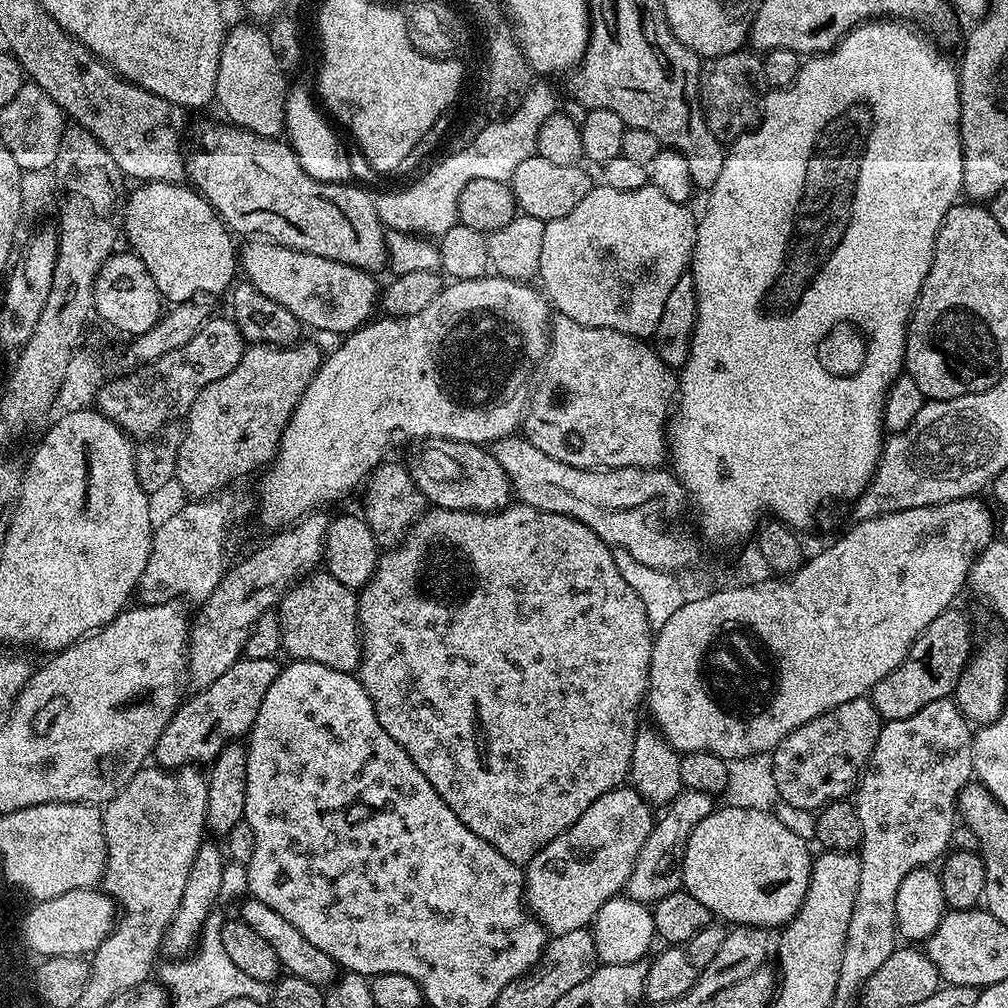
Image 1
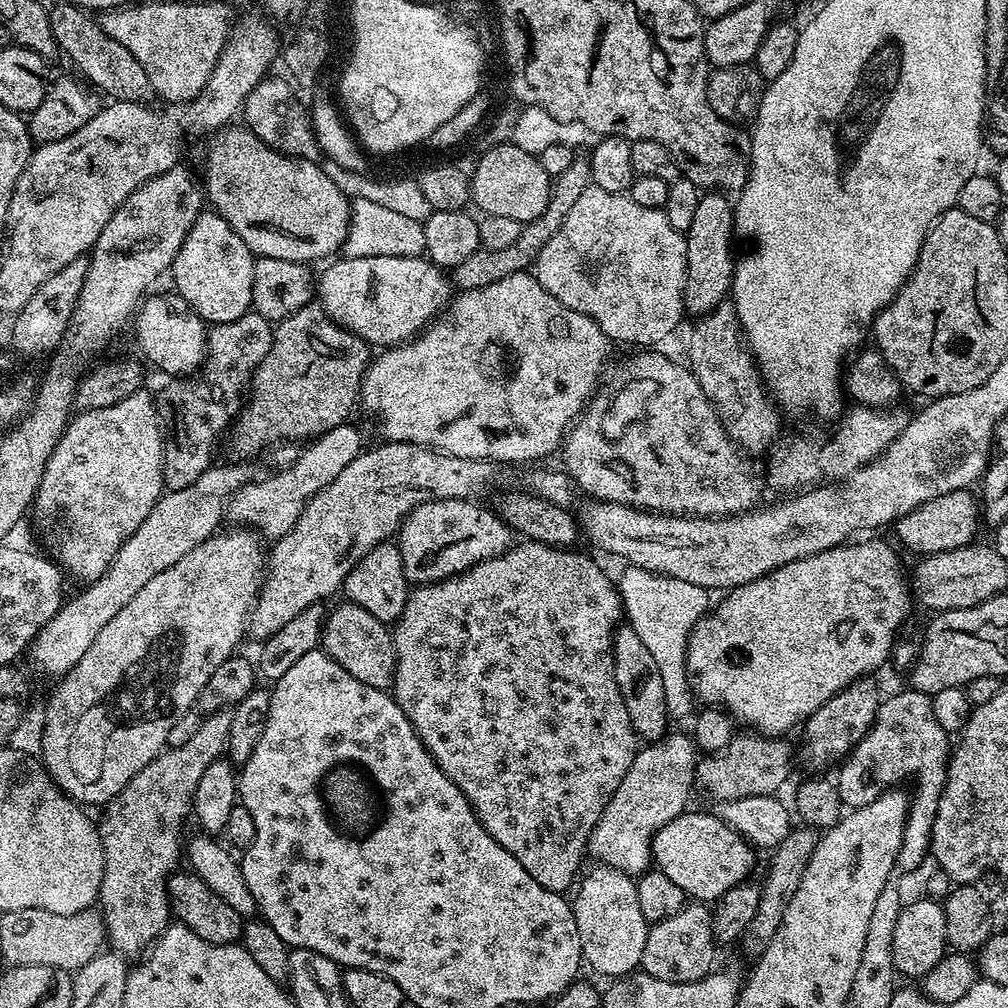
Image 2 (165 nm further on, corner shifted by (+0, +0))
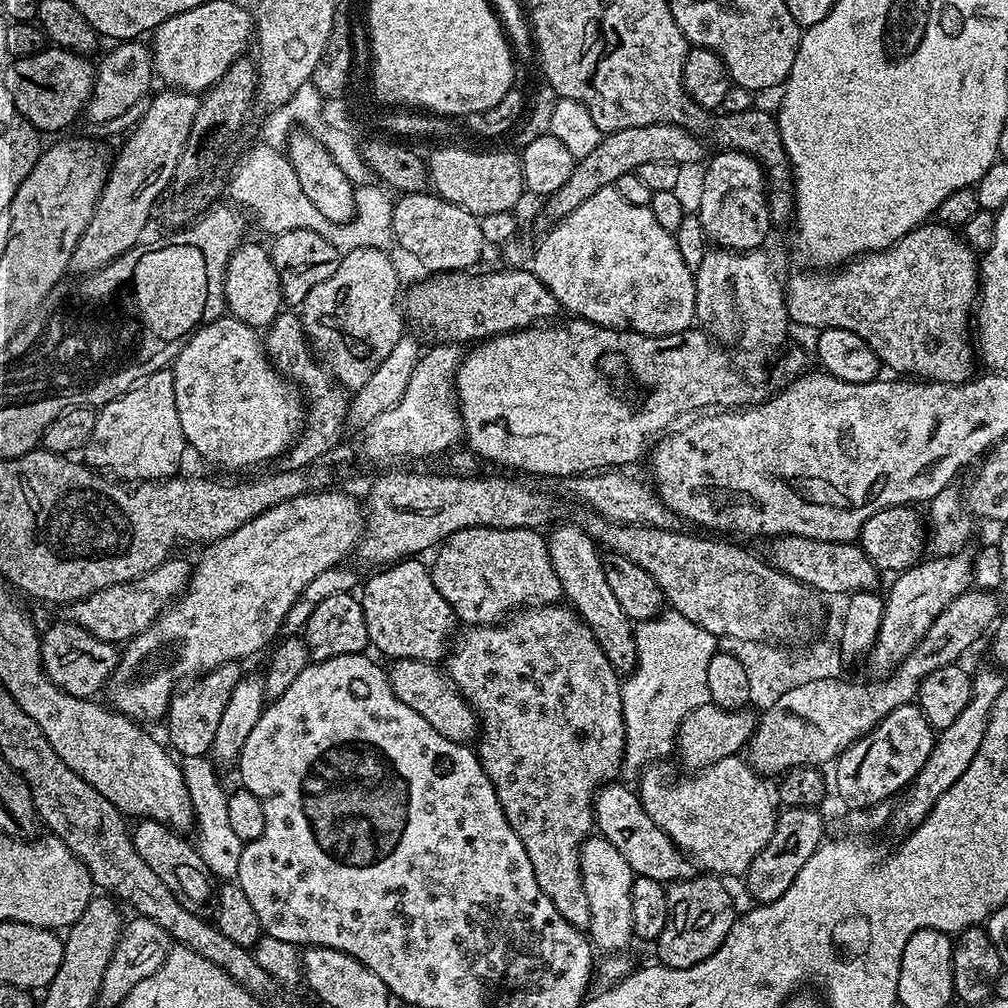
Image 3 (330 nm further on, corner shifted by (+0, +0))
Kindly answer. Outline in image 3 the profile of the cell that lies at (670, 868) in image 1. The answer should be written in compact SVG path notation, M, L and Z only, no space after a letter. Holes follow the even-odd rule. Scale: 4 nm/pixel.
M969 590L954 598L954 602L950 602L950 606L946 606L938 614L938 618L934 618L930 630L920 639L914 651L905 660L900 661L891 672L877 679L880 680L877 684L847 684L846 679L839 678L808 682L796 689L787 690L786 694L782 694L772 706L759 713L756 729L752 731L752 738L746 745L746 756L752 767L765 777L772 775L775 777L777 774L788 772L791 768L824 766L827 760L835 761L853 742L866 735L882 718L886 718L890 710L913 703L917 699L920 683L924 681L926 674L947 664L957 663L961 659L959 656L988 627L988 631L993 627L998 616L996 600L998 601L997 593L992 590Z

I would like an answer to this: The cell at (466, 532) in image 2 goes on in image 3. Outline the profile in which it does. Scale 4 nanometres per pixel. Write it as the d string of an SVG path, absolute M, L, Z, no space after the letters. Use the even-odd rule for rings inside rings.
M463 528L457 532L451 532L445 540L435 549L436 561L431 561L430 571L432 581L438 590L438 594L442 594L442 598L446 598L446 602L452 607L452 613L456 615L457 621L464 626L487 626L497 623L505 614L511 613L513 610L519 610L525 606L535 606L538 604L551 604L561 599L560 583L552 569L550 562L550 554L548 553L548 542L543 535L535 528Z

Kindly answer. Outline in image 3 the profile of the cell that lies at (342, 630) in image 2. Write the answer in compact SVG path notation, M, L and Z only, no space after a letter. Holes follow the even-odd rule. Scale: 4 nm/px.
M426 660L391 661L387 669L388 685L402 702L406 702L406 706L410 706L410 710L414 710L414 714L422 714L422 718L426 718L426 722L430 722L430 726L442 734L442 738L468 744L471 736L473 739L478 732L476 713L464 701L464 695L457 690L455 684L436 667L435 663Z

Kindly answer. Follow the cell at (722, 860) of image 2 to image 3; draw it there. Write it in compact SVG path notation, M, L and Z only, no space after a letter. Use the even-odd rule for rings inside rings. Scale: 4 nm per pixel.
M609 782L596 789L596 799L592 802L592 814L594 817L594 828L599 835L604 836L626 858L626 862L632 867L636 876L654 878L661 882L675 882L677 880L688 880L694 875L694 864L686 855L684 849L680 848L670 837L662 831L656 823L646 814L639 795L632 792L621 782Z

